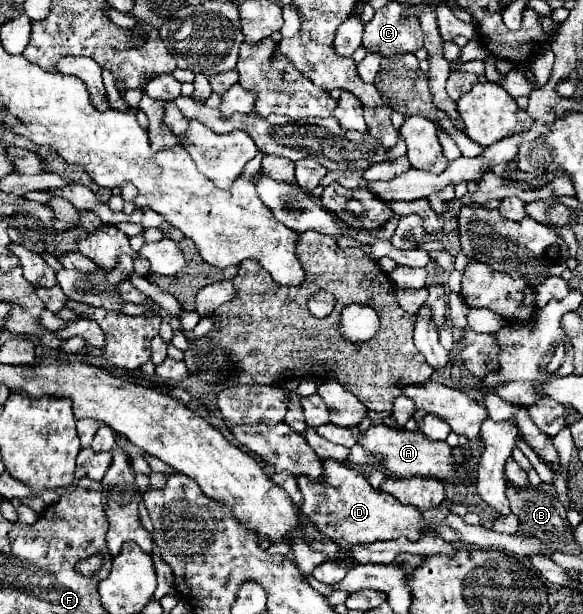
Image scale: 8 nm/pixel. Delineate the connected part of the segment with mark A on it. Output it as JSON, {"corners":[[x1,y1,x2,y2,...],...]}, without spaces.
{"corners":[[372,424,368,430,362,432,360,444,364,446,366,454,380,458,380,464,396,478,434,476,440,480,456,480,452,448,440,440,438,442,426,440,426,436,422,436,420,432,406,432,406,430,390,428,386,424]]}

